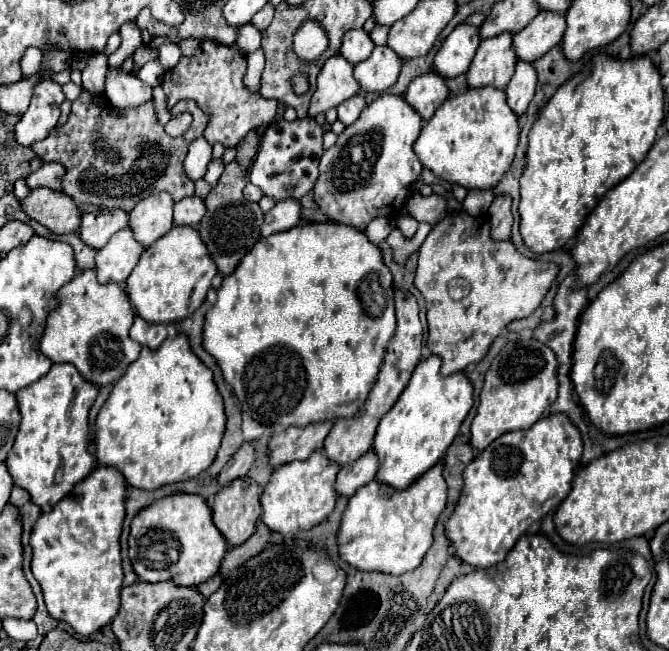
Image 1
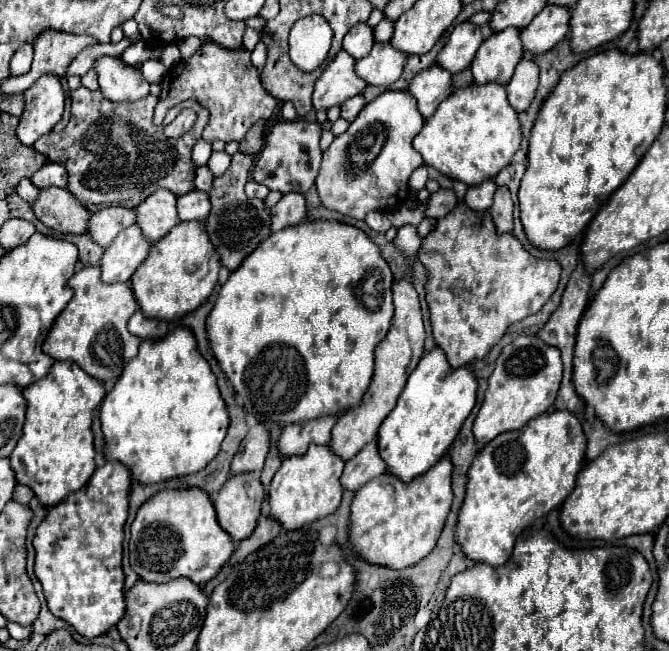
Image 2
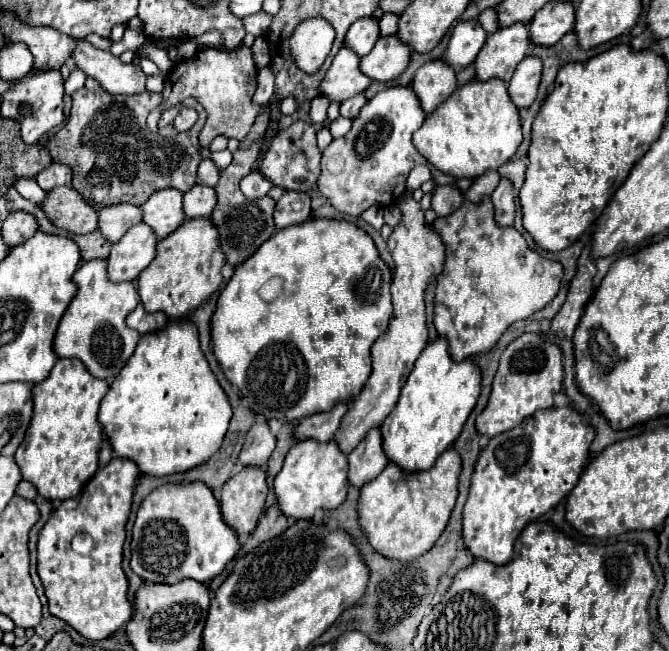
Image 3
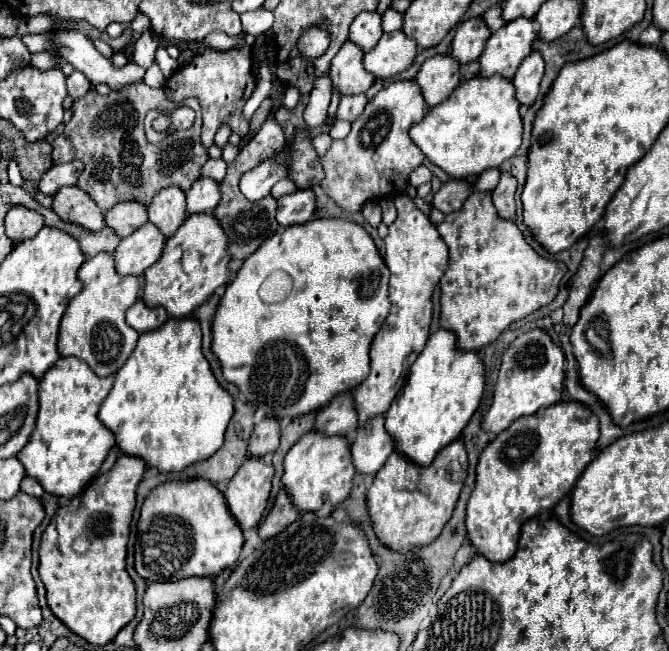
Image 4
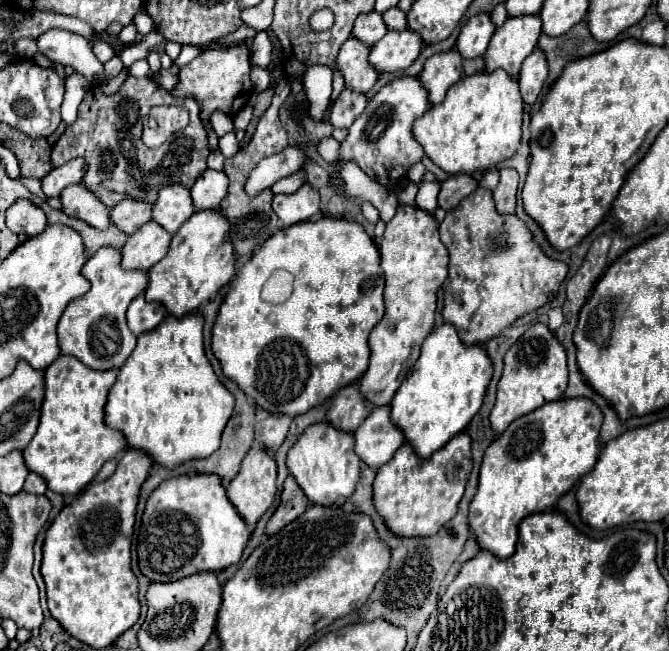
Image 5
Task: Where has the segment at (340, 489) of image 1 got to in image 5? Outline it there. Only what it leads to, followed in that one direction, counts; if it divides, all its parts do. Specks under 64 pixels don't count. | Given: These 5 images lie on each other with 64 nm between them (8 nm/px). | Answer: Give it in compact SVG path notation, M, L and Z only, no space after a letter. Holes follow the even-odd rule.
M390 406L376 408L354 432L356 454L370 468L380 468L392 460L394 452L404 442L404 434L390 418Z

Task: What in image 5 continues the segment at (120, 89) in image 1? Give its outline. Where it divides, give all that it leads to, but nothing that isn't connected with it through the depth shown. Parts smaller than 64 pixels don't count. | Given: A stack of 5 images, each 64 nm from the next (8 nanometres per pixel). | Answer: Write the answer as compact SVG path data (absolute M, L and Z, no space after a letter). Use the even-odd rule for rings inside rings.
M48 30L36 38L38 52L48 60L64 66L72 66L78 74L88 80L102 78L104 66L96 60L90 42L74 32L68 30ZM136 60L136 62L128 68L128 72L130 72L132 76L136 76L136 78L144 78L144 76L148 76L148 74L150 74L148 60Z

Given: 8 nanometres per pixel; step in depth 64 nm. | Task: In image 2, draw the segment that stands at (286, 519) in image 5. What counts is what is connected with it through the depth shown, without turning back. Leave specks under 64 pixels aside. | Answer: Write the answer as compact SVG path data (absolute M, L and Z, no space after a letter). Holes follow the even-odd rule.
M262 516L262 518L258 520L258 526L256 526L256 530L252 532L252 536L246 538L246 540L242 540L242 542L236 546L236 550L234 550L232 558L230 558L230 564L236 564L236 562L244 560L250 552L262 548L264 544L268 544L270 540L274 540L280 532L282 532L280 522L272 522L272 516Z

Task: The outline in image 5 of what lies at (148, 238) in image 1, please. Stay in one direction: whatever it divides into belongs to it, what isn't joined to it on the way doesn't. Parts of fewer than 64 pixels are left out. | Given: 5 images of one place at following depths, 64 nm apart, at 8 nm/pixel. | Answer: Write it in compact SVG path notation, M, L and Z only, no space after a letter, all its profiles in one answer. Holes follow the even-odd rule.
M164 186L154 202L152 220L174 234L194 212L196 208L192 208L192 196L186 186Z

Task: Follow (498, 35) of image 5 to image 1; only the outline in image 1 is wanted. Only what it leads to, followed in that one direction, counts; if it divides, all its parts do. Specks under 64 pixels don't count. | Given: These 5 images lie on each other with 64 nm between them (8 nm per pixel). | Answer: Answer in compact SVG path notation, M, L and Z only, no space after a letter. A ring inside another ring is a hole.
M512 34L482 40L468 70L468 86L506 88L514 74L516 62L518 58L512 46Z

